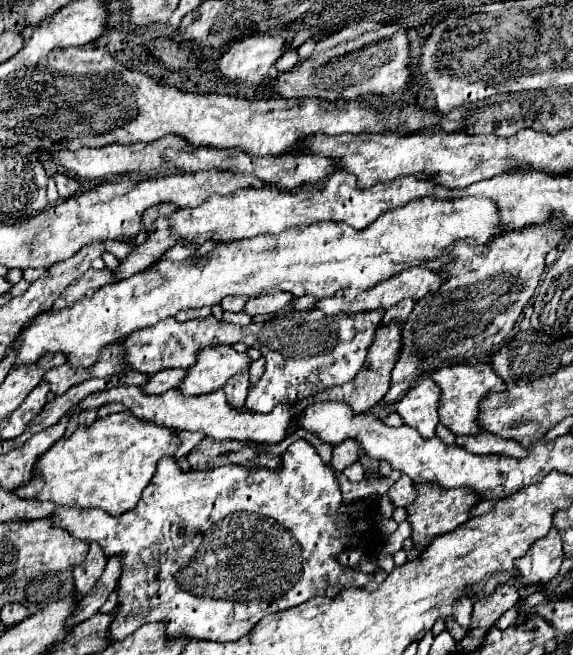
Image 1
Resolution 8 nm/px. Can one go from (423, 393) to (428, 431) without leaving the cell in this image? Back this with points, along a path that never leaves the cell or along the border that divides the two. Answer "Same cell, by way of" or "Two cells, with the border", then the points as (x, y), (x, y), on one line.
Same cell, by way of (425, 412)

